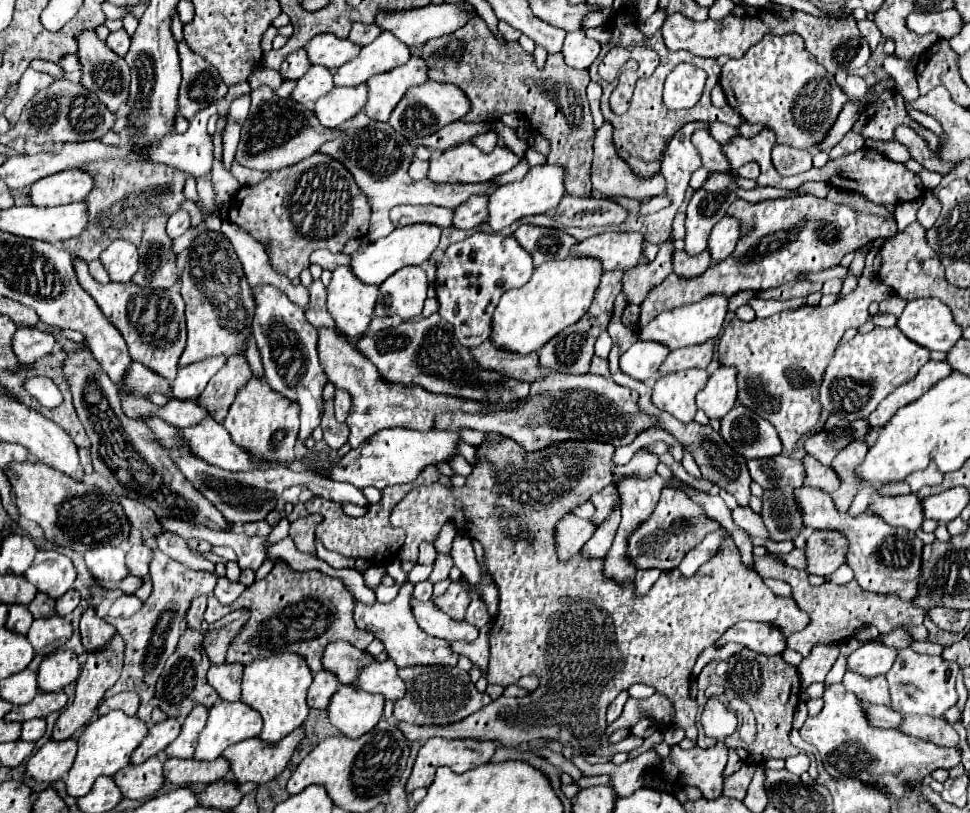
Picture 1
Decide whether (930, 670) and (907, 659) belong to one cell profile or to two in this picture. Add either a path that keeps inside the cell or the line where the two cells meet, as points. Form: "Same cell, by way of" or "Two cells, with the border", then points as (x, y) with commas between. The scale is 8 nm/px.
Same cell, by way of (919, 663)

